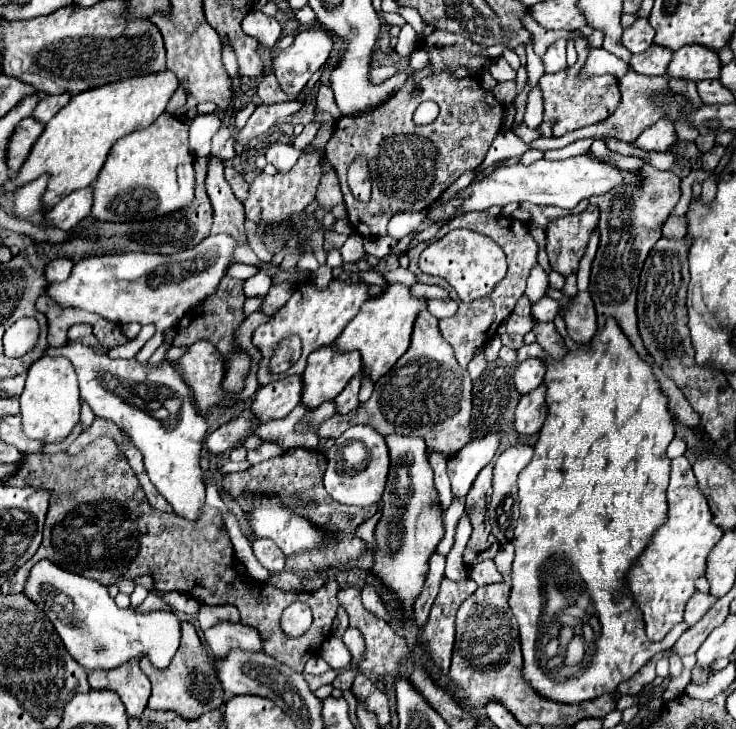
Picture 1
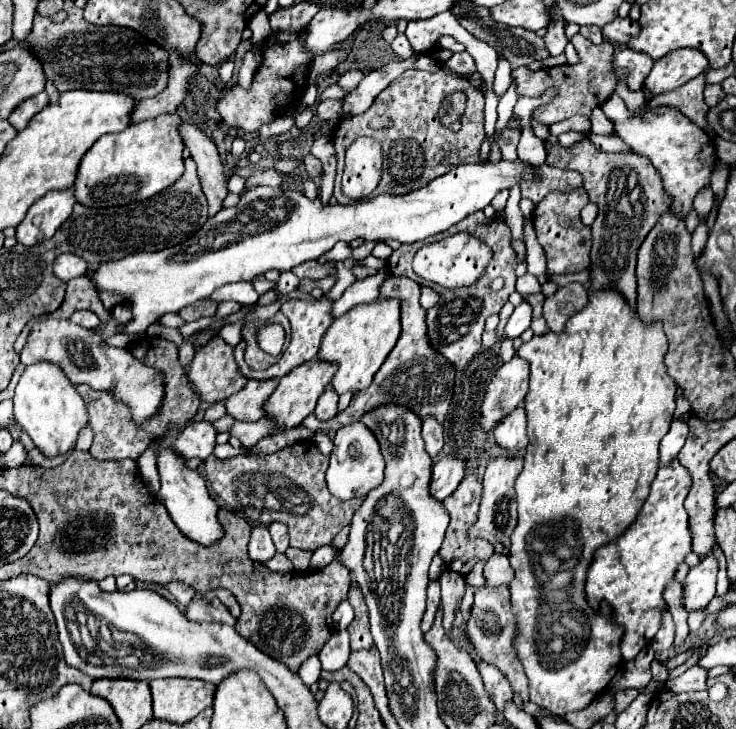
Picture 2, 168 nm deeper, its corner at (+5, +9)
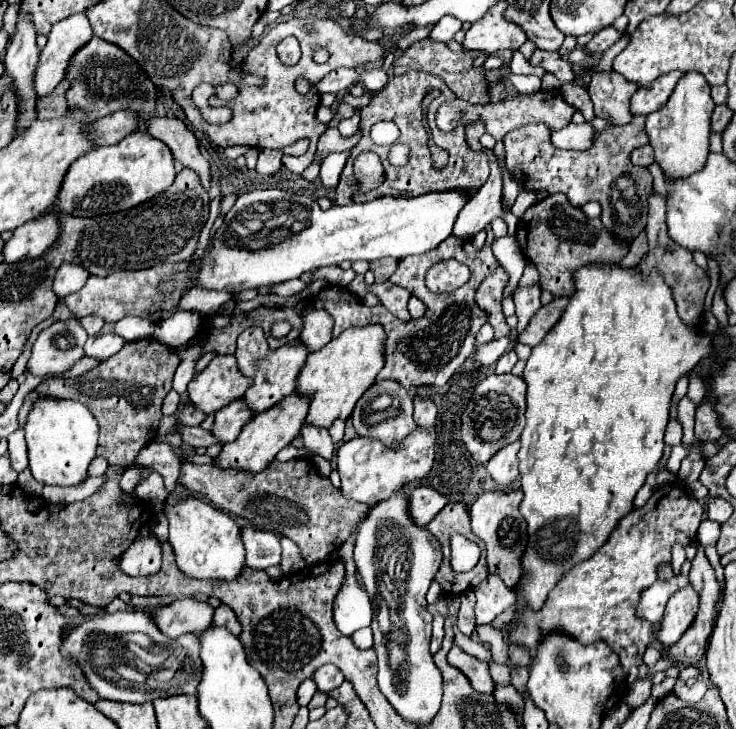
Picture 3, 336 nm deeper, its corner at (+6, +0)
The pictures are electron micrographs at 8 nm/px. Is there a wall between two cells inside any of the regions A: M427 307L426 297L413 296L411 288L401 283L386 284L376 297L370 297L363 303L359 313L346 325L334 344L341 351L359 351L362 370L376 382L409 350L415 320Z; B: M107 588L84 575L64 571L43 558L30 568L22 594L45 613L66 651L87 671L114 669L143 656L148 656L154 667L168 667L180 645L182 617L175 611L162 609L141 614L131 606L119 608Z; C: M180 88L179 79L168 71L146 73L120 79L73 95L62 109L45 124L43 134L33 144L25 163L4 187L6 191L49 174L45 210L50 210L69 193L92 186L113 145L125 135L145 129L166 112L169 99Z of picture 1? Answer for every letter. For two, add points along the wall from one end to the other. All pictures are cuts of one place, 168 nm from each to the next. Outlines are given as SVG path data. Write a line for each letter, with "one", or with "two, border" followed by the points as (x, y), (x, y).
A: one
B: one
C: one

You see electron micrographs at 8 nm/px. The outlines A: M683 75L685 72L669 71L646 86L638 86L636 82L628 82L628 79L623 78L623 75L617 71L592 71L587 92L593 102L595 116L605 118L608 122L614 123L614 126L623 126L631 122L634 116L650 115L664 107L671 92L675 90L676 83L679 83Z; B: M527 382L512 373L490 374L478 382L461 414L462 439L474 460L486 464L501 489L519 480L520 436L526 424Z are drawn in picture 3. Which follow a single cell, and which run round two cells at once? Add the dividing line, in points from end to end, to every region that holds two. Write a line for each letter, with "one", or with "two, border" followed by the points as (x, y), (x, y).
A: two, border (639, 86), (630, 99), (629, 109), (633, 116)
B: two, border (519, 440), (514, 440), (498, 450), (486, 464)

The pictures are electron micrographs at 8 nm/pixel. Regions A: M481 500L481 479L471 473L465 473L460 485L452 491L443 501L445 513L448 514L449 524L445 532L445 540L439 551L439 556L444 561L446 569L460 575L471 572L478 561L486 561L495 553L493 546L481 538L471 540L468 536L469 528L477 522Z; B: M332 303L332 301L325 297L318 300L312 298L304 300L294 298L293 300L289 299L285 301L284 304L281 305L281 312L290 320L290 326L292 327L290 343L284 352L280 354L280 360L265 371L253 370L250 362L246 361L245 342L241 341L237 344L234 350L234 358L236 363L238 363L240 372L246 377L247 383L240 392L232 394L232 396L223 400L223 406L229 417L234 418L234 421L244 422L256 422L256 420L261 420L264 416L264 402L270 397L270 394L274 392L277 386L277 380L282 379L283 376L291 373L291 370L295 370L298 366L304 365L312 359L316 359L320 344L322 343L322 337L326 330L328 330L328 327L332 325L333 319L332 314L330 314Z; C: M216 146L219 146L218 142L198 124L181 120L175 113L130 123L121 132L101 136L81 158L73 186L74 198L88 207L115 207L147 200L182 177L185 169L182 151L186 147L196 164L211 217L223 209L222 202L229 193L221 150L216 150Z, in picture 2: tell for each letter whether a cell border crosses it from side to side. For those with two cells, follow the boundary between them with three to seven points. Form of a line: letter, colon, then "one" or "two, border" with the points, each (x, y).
A: one
B: two, border (247, 379), (262, 380), (276, 380)
C: two, border (181, 120), (177, 124), (177, 131), (185, 146)

